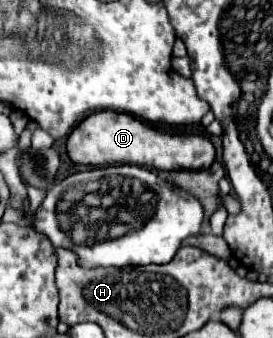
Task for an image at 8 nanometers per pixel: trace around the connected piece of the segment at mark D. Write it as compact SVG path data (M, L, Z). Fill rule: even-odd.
M92 112L86 116L66 140L68 156L74 164L138 164L156 170L202 170L214 162L214 146L204 136L178 136L158 132L138 118L124 112Z

